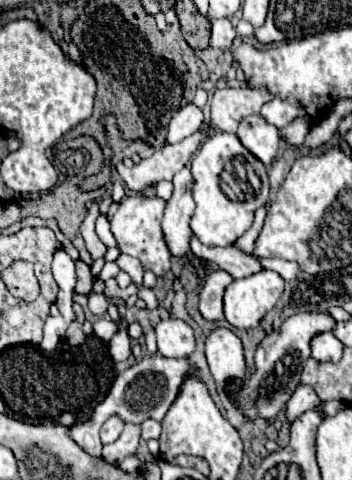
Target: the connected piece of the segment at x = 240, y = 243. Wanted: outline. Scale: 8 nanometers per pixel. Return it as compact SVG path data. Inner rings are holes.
M262 207L262 209L258 209L258 213L256 213L256 217L254 217L254 223L252 223L252 227L234 243L236 247L240 247L242 251L246 251L246 253L252 253L254 251L254 243L256 243L256 239L258 239L258 235L260 235L260 231L262 231L262 223L264 223L264 217L266 217L266 207Z

